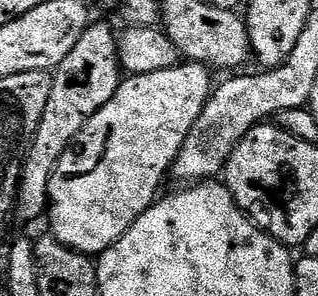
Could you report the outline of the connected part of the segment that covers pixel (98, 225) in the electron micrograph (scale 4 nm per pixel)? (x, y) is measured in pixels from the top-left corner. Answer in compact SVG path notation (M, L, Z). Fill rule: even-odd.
M178 63L172 65L170 69L163 71L151 71L150 73L135 73L126 76L115 95L102 109L94 115L92 121L86 124L84 130L77 134L67 155L58 160L56 169L49 174L49 194L47 204L47 222L49 221L48 232L61 245L66 245L68 249L73 249L77 253L86 255L100 255L105 250L110 249L115 242L120 239L125 232L135 223L135 219L150 205L153 204L157 194L157 187L161 183L161 175L172 166L175 158L181 151L181 145L190 136L192 127L197 122L197 116L200 115L205 101L211 92L211 82L209 83L210 70L204 64L196 63Z

